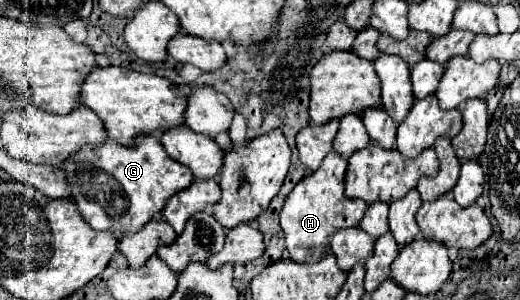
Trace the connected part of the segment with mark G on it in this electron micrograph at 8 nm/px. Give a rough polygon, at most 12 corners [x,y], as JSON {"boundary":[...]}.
{"boundary":[[153,134],[63,170],[95,230],[137,232],[193,182]]}

